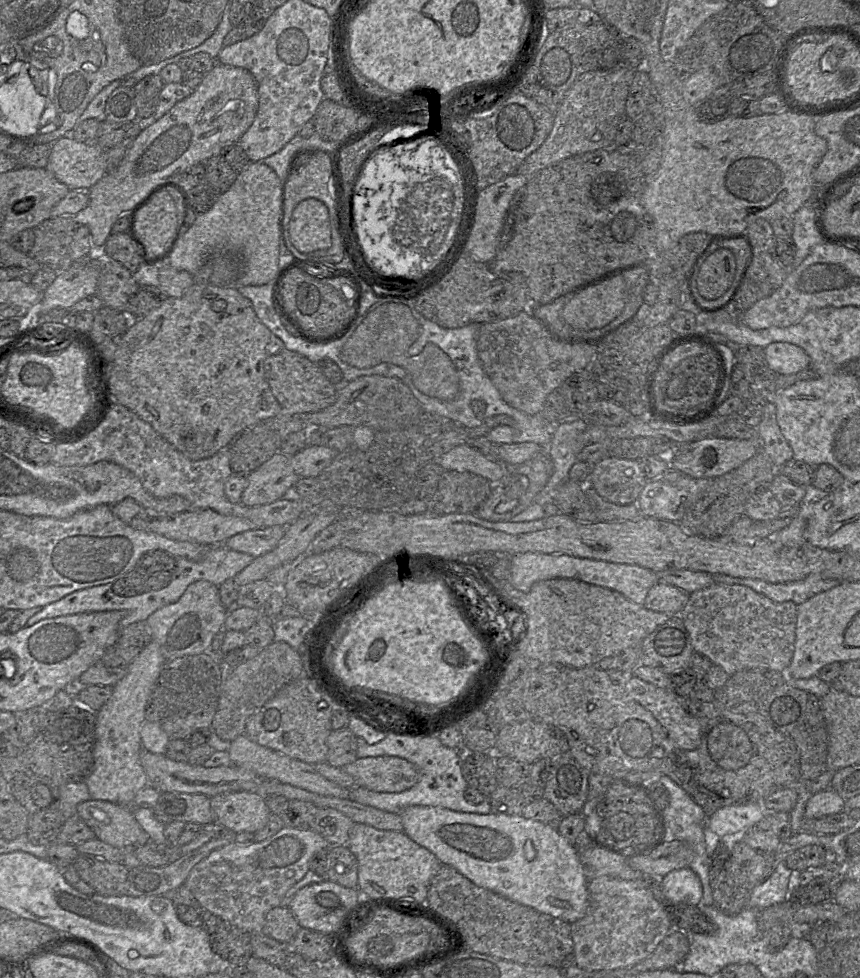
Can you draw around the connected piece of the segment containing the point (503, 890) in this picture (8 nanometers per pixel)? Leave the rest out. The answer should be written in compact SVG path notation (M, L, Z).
M409 806L400 816L408 837L475 885L570 924L586 915L589 880L578 849L557 828L522 815L475 814L431 806Z

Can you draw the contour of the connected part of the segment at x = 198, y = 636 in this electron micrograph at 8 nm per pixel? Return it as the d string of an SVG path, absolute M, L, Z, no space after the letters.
M207 580L191 583L175 603L153 612L146 622L151 629L152 640L160 645L166 660L196 655L210 650L213 637L224 628L228 610L221 604L219 589Z

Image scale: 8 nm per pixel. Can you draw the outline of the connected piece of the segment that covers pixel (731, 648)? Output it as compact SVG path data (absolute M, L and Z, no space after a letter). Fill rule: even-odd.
M714 583L689 594L687 604L679 616L689 632L694 652L707 656L728 675L748 669L770 669L786 673L795 648L797 606L791 601L774 602L744 585Z

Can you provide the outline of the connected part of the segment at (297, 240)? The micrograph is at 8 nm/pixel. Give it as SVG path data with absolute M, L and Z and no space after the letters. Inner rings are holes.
M315 198L299 202L292 212L288 233L291 243L302 253L326 251L332 244L327 206Z

